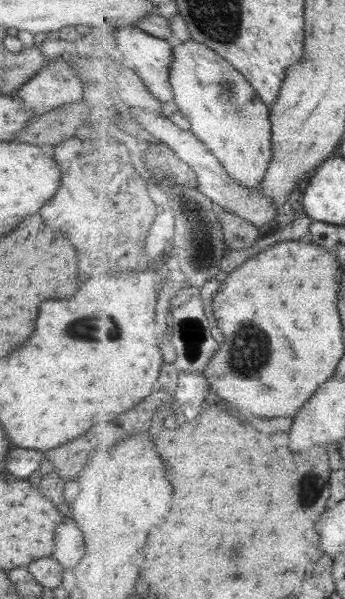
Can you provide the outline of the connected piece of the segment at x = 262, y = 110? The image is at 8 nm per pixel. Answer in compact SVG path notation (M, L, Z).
M195 39L174 44L171 81L175 92L173 105L192 124L191 132L202 140L226 168L232 179L253 192L261 189L273 158L272 115L256 88L224 56Z

